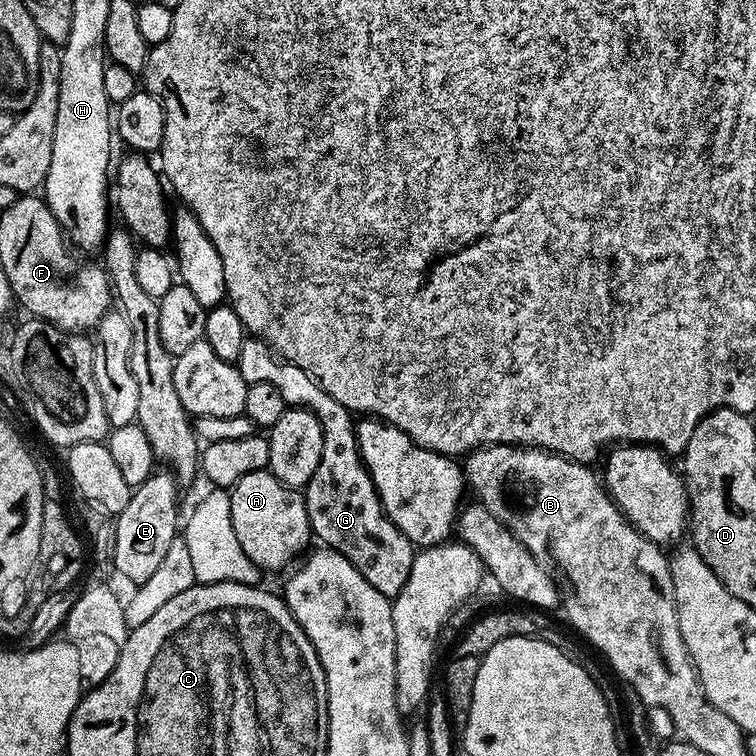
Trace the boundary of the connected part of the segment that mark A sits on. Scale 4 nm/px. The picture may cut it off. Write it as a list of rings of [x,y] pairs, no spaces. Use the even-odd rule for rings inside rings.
[[[270,471],[251,472],[238,478],[238,482],[228,492],[228,497],[230,522],[234,522],[238,546],[242,546],[246,558],[250,558],[250,562],[261,570],[286,567],[305,551],[303,548],[307,546],[308,540],[313,539],[303,491],[278,482],[278,478],[274,478]]]

